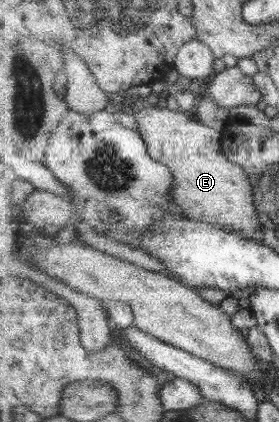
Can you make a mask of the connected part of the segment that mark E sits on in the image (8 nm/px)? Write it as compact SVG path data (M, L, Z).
M167 103L165 107L163 104L145 107L138 110L134 116L138 124L137 131L142 133L142 137L146 140L150 155L169 166L173 173L175 184L172 195L176 200L178 210L193 221L223 225L231 229L231 232L237 232L241 237L260 240L262 224L255 208L250 174L242 165L231 162L222 153L222 133L219 129L201 124L194 113L187 113Z

